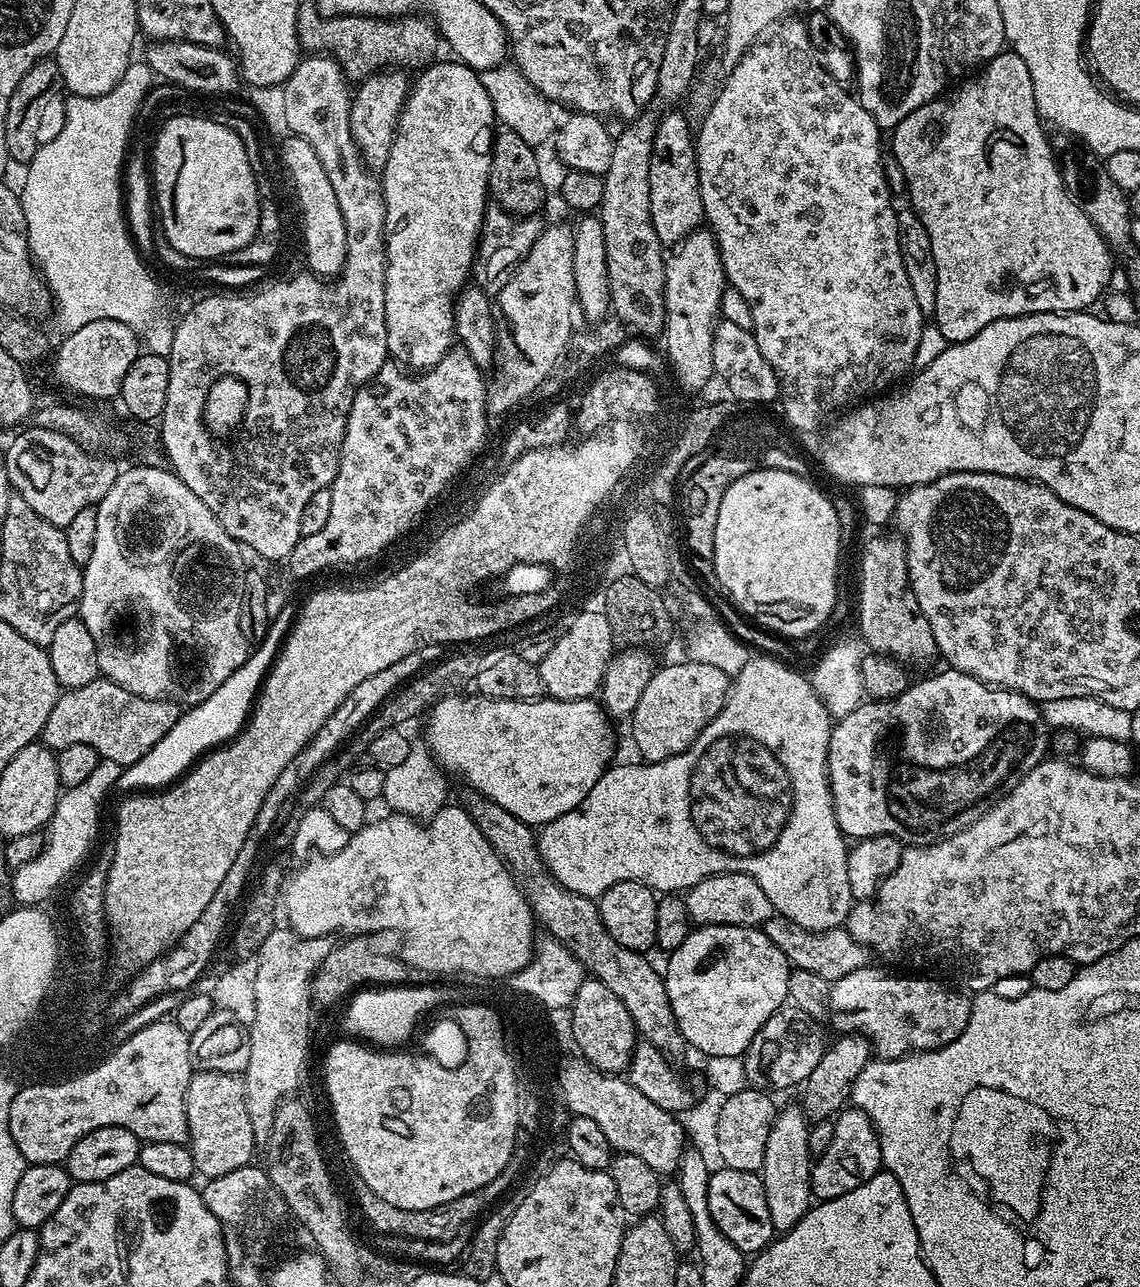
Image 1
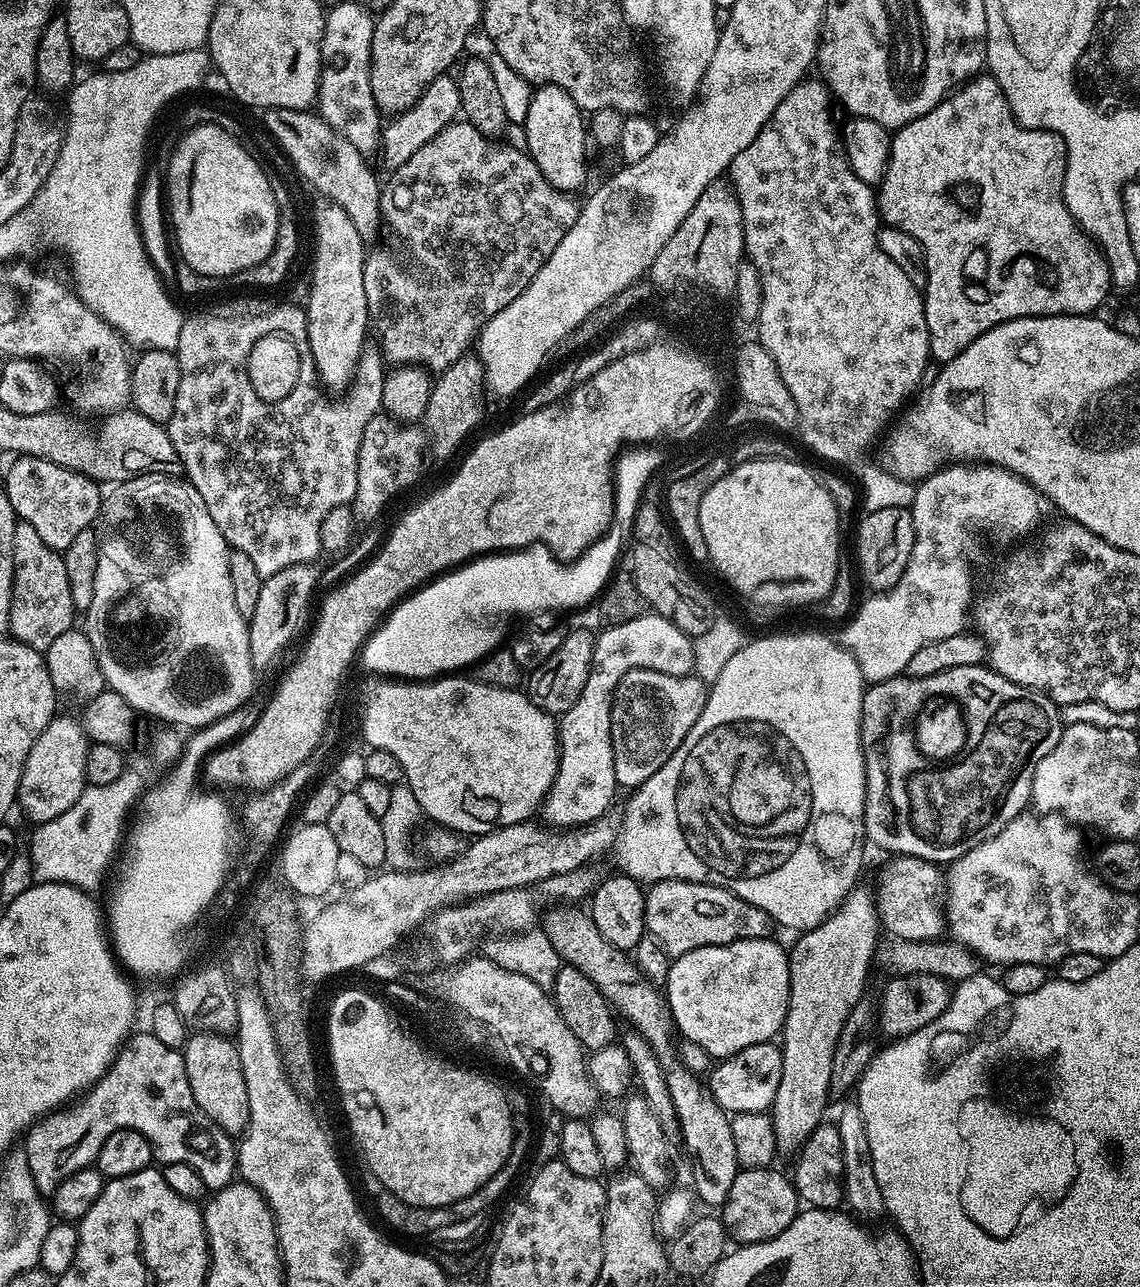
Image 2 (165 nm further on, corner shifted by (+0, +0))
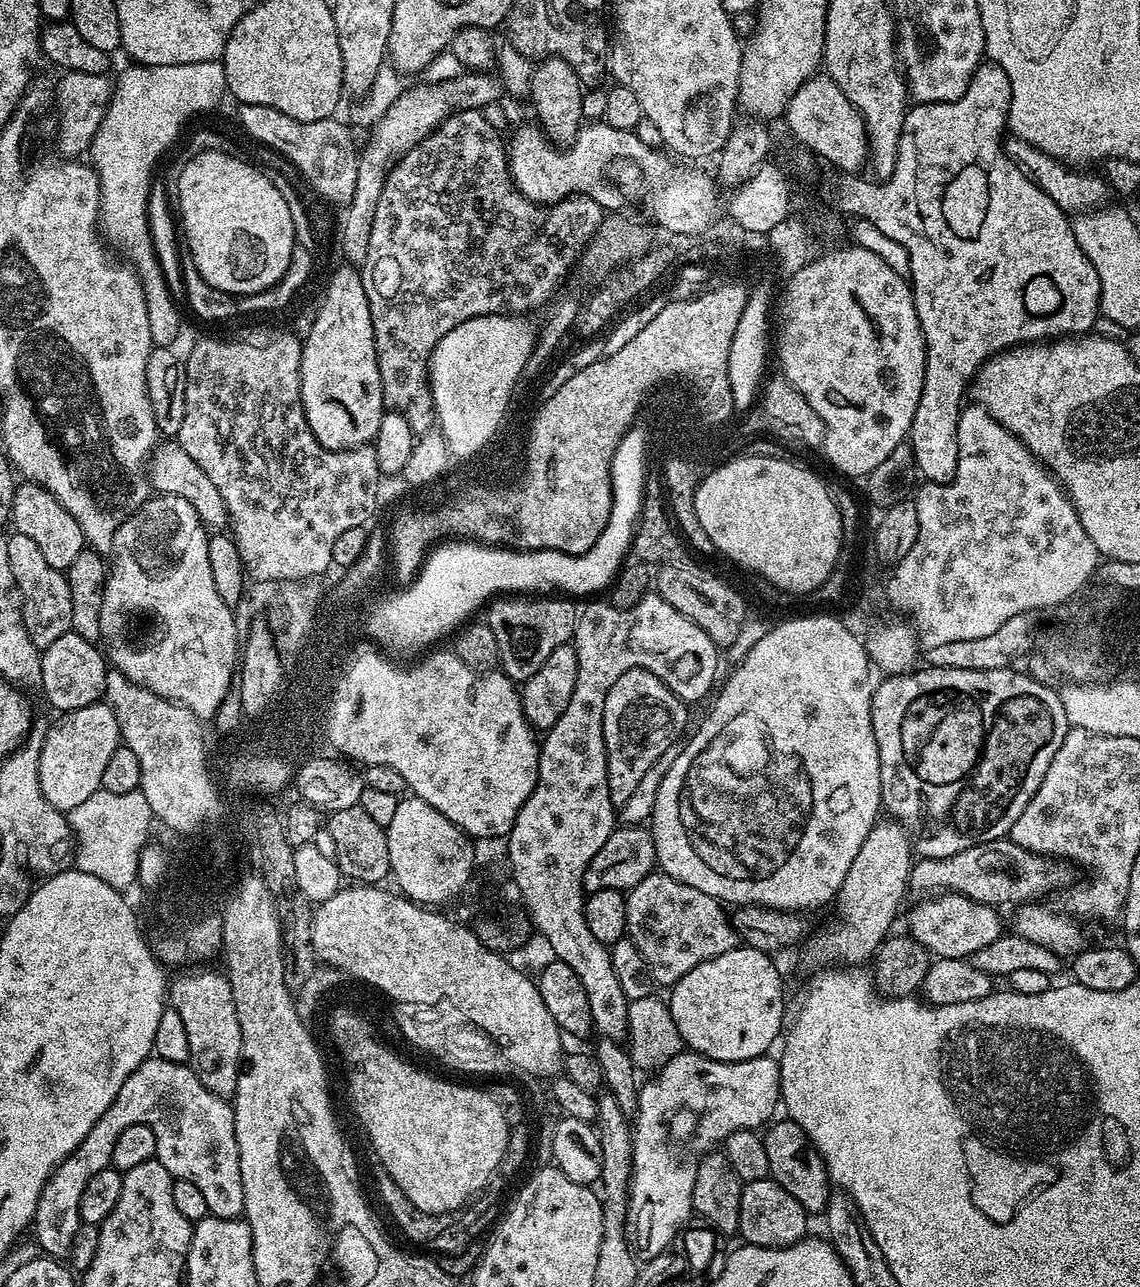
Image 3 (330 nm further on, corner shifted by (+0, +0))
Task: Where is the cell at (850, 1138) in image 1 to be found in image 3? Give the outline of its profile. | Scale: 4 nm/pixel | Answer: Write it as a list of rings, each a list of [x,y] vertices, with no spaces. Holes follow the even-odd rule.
[[[787,1118],[780,1119],[769,1123],[762,1132],[766,1146],[766,1159],[770,1161],[769,1177],[774,1182],[778,1182],[778,1186],[782,1186],[782,1190],[786,1190],[786,1194],[798,1198],[798,1202],[804,1207],[805,1212],[823,1213],[828,1207],[830,1195],[830,1181],[824,1160],[818,1154],[816,1147],[808,1140],[802,1126],[798,1126]]]

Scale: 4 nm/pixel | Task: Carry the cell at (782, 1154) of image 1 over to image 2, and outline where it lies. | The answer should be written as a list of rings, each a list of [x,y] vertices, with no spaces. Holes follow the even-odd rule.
[[[863,886],[853,888],[840,907],[827,916],[817,928],[801,931],[797,936],[800,937],[797,938],[796,945],[788,952],[790,998],[782,1029],[782,1082],[778,1082],[778,1094],[774,1094],[770,1109],[776,1150],[780,1154],[799,1153],[810,1134],[825,1119],[824,1107],[829,1107],[830,1104],[828,1087],[834,1062],[834,1046],[838,1046],[838,1034],[842,1034],[842,1025],[845,1024],[846,1018],[850,1018],[850,1010],[854,1010],[859,1000],[865,999],[864,983],[868,980],[868,971],[874,968],[874,955],[882,936],[873,893],[869,889],[867,892]]]

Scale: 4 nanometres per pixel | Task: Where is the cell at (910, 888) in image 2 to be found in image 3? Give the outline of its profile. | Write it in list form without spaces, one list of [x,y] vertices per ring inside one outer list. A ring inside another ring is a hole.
[[[945,892],[933,894],[927,898],[920,898],[915,901],[917,904],[908,912],[907,935],[912,936],[924,949],[936,958],[958,958],[959,960],[971,958],[982,946],[990,946],[994,938],[1002,935],[1000,928],[1000,916],[995,907],[991,904],[980,904],[977,900],[971,900],[957,892]]]

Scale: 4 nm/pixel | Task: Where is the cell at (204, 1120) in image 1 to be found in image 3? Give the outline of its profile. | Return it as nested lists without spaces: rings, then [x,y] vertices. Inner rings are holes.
[[[200,972],[197,976],[180,976],[170,984],[170,1006],[182,1014],[186,1034],[190,1041],[190,1067],[196,1077],[214,1094],[225,1098],[235,1097],[236,1080],[242,1067],[242,1026],[238,1026],[238,1010],[234,1006],[232,984],[227,975],[220,972]]]

